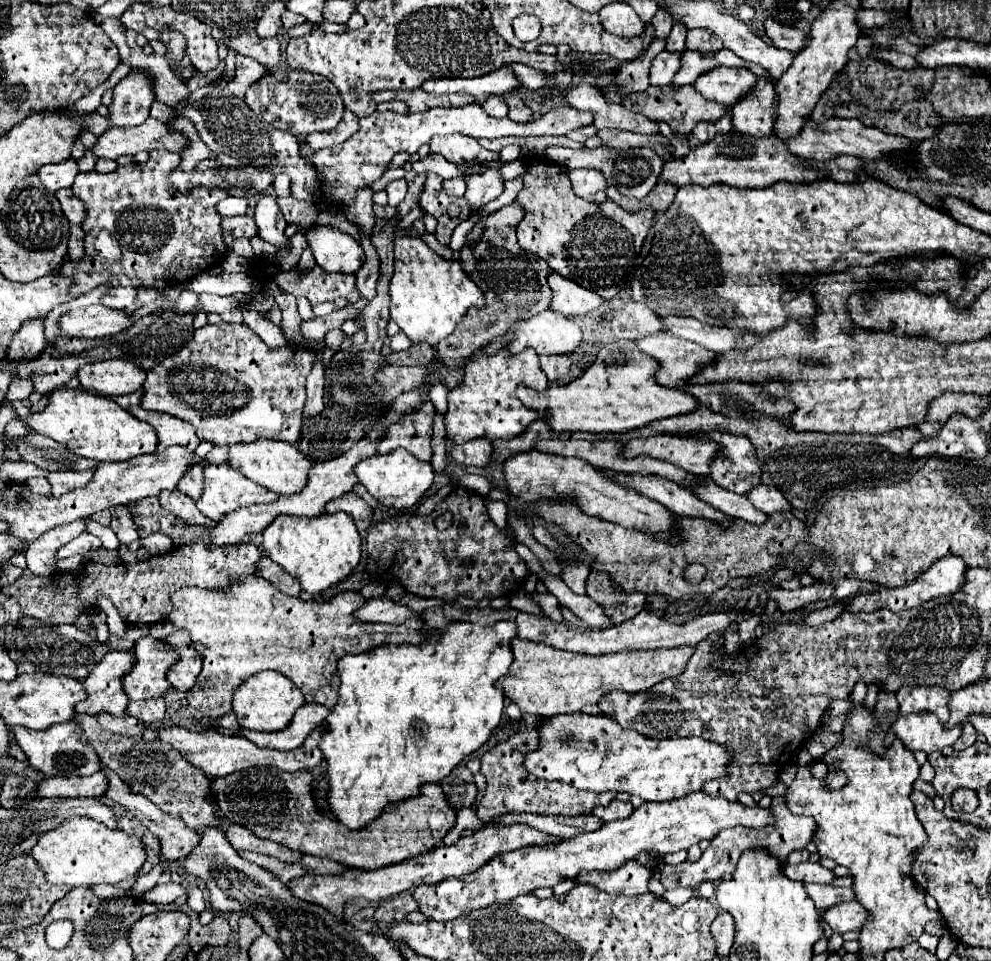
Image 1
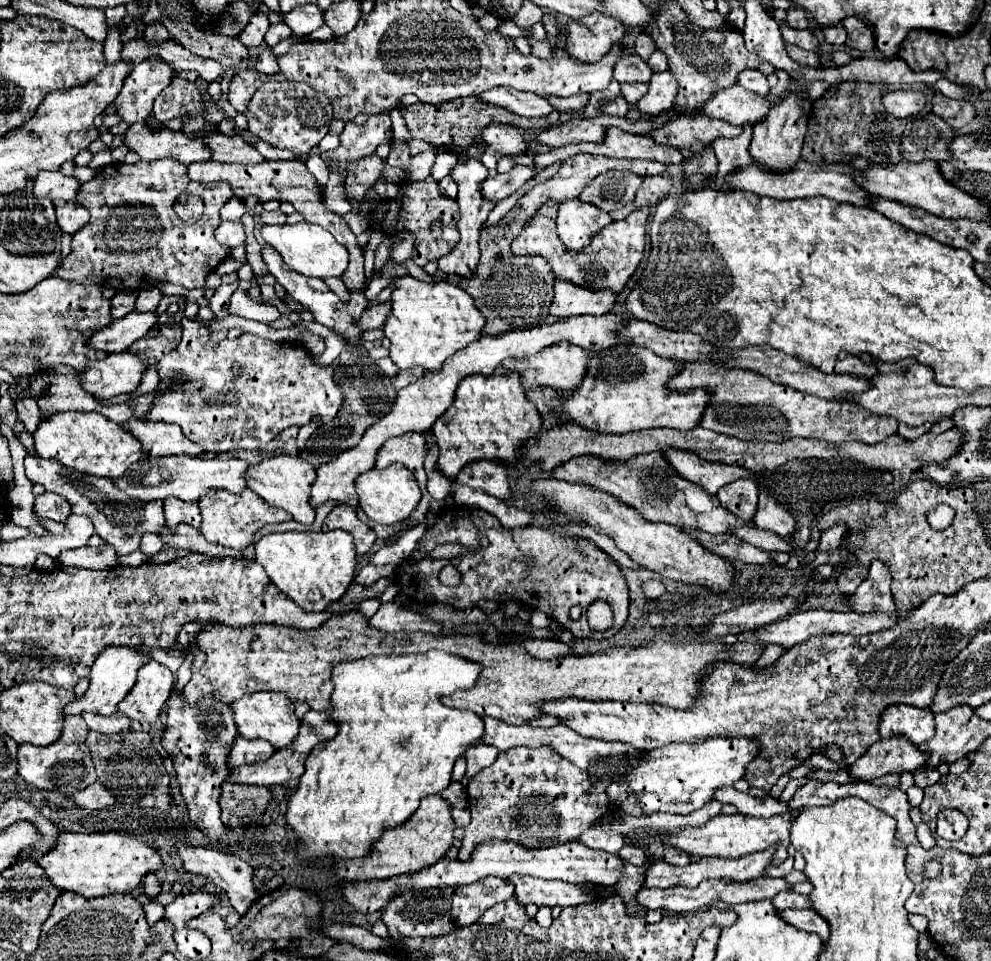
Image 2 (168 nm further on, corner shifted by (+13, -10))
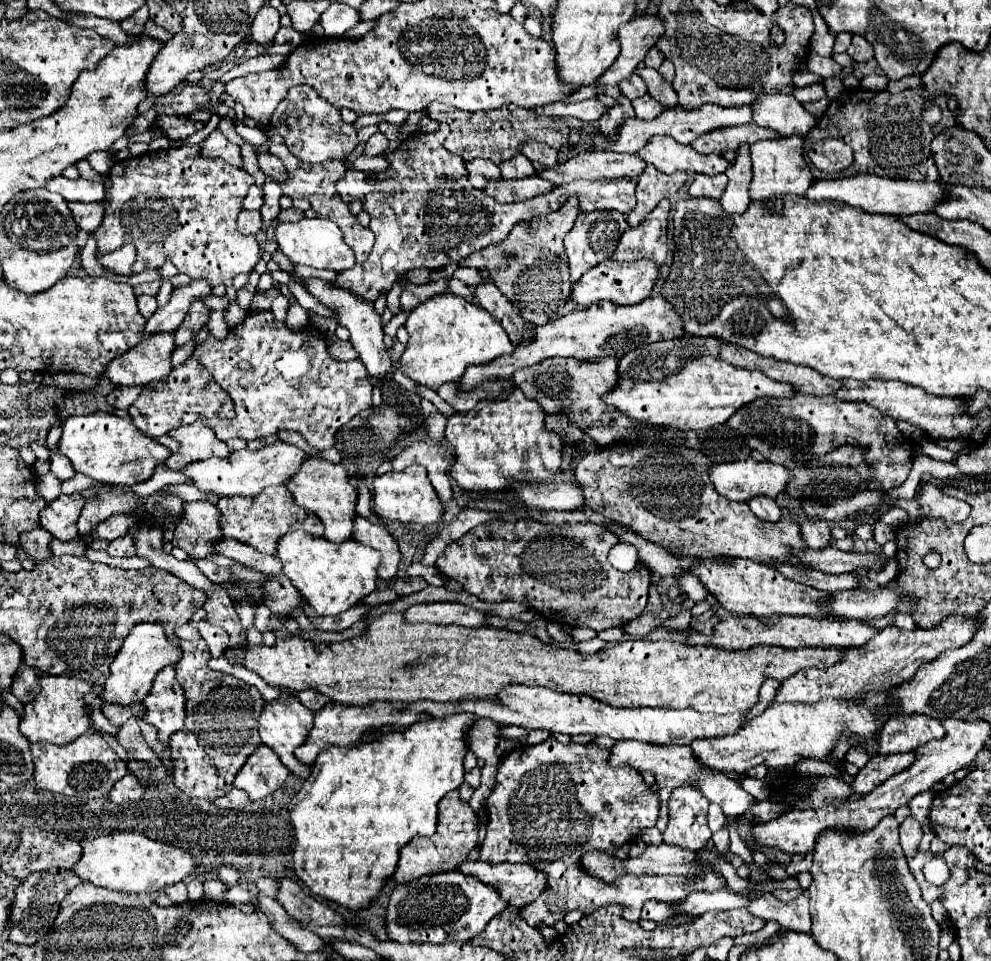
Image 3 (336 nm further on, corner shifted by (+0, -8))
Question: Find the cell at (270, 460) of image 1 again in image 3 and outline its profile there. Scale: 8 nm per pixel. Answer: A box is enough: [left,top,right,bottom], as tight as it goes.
[285,458,357,542]

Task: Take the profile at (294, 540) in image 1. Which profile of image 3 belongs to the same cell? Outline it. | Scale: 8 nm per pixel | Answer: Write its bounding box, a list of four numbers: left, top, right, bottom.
[277,530,381,616]

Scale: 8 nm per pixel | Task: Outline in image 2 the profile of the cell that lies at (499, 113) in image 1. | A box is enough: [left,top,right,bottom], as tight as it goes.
[480,124,526,156]

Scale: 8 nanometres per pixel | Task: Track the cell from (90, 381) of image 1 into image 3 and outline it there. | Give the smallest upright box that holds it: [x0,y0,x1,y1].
[105,334,173,386]

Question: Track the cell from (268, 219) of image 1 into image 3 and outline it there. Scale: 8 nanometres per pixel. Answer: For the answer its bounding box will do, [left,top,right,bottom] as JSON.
[305,278,393,378]

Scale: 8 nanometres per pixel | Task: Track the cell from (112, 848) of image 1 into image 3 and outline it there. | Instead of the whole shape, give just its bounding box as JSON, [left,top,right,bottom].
[73,832,197,894]

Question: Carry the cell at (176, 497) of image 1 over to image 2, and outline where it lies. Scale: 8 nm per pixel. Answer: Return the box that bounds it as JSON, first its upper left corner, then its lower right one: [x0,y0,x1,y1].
[158,524,242,558]

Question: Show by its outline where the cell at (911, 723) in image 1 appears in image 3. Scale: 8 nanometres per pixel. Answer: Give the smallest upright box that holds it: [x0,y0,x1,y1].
[853,752,915,796]

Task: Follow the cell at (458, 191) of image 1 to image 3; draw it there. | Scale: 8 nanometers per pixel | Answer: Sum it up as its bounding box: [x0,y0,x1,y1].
[467,160,501,188]

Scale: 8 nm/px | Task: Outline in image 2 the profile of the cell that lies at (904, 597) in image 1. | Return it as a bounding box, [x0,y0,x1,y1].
[756,610,902,648]

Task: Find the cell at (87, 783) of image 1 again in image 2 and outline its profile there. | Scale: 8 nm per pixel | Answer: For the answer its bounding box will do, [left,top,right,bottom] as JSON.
[70,782,114,810]

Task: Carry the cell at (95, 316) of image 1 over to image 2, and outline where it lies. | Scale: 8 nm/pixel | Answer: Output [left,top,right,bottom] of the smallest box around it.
[88,312,156,354]

